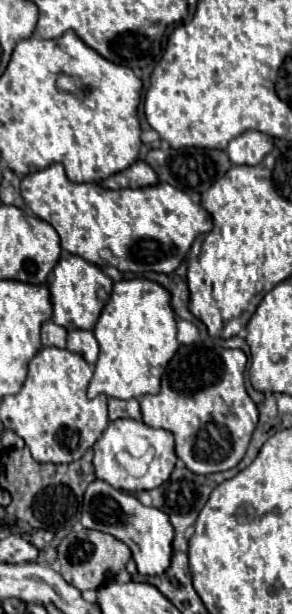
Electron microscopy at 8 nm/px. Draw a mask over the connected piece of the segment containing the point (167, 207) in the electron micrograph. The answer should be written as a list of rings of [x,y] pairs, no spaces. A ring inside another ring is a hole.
[[[56,163],[42,171],[34,171],[22,177],[20,193],[26,207],[38,219],[50,223],[56,229],[64,251],[78,255],[100,267],[112,265],[124,273],[136,273],[136,275],[144,275],[148,271],[172,273],[190,251],[190,245],[196,239],[196,235],[208,233],[212,229],[212,217],[208,215],[208,211],[192,203],[190,195],[168,183],[158,183],[144,189],[112,191],[112,189],[102,189],[98,183],[72,183],[68,181],[64,167]]]

